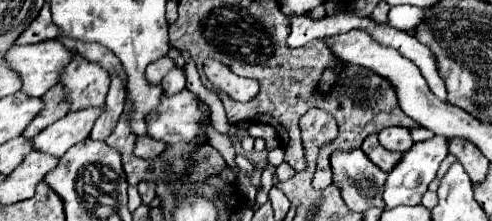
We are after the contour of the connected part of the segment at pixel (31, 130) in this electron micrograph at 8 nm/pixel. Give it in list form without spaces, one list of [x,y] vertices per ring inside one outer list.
[[[55,84],[45,96],[45,108],[43,112],[37,114],[37,118],[25,128],[23,136],[25,138],[33,138],[35,134],[39,134],[43,128],[47,128],[49,124],[57,122],[59,118],[63,118],[69,112],[69,104],[65,104],[65,88],[61,88],[61,84]]]

